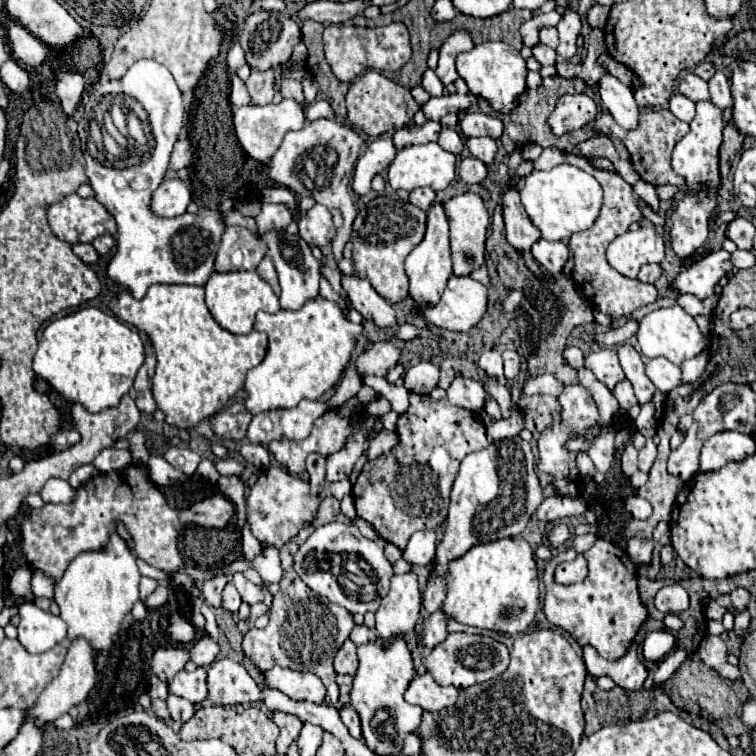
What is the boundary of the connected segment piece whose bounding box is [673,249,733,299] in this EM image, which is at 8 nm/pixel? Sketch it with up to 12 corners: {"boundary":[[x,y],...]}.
{"boundary":[[725,249],[711,251],[675,277],[681,293],[713,295],[733,269]]}

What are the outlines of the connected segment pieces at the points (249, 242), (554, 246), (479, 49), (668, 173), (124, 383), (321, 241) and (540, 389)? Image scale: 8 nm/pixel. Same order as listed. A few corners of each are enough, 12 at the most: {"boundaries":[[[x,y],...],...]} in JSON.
{"boundaries":[[[227,227],[215,271],[255,269],[265,247],[245,227]],[[539,239],[531,249],[551,275],[563,271],[569,247]],[[507,43],[459,55],[469,91],[511,113],[527,89],[527,65]],[[641,109],[639,127],[623,131],[603,111],[593,129],[627,147],[639,177],[677,185],[673,145],[687,123],[669,109]],[[97,307],[45,327],[33,369],[87,411],[143,365],[135,329]],[[325,205],[311,207],[299,219],[299,235],[317,247],[335,237]],[[551,373],[531,377],[523,385],[523,395],[563,393]]]}

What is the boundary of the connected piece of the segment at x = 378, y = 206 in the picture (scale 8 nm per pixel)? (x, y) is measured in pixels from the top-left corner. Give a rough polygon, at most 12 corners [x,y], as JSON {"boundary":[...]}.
{"boundary":[[375,197],[353,221],[355,275],[407,297],[405,257],[427,213]]}

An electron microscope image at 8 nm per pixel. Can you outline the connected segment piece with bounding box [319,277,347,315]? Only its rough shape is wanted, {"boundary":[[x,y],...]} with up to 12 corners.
{"boundary":[[321,277],[319,293],[337,301],[347,315],[345,301],[331,289],[329,281]]}

